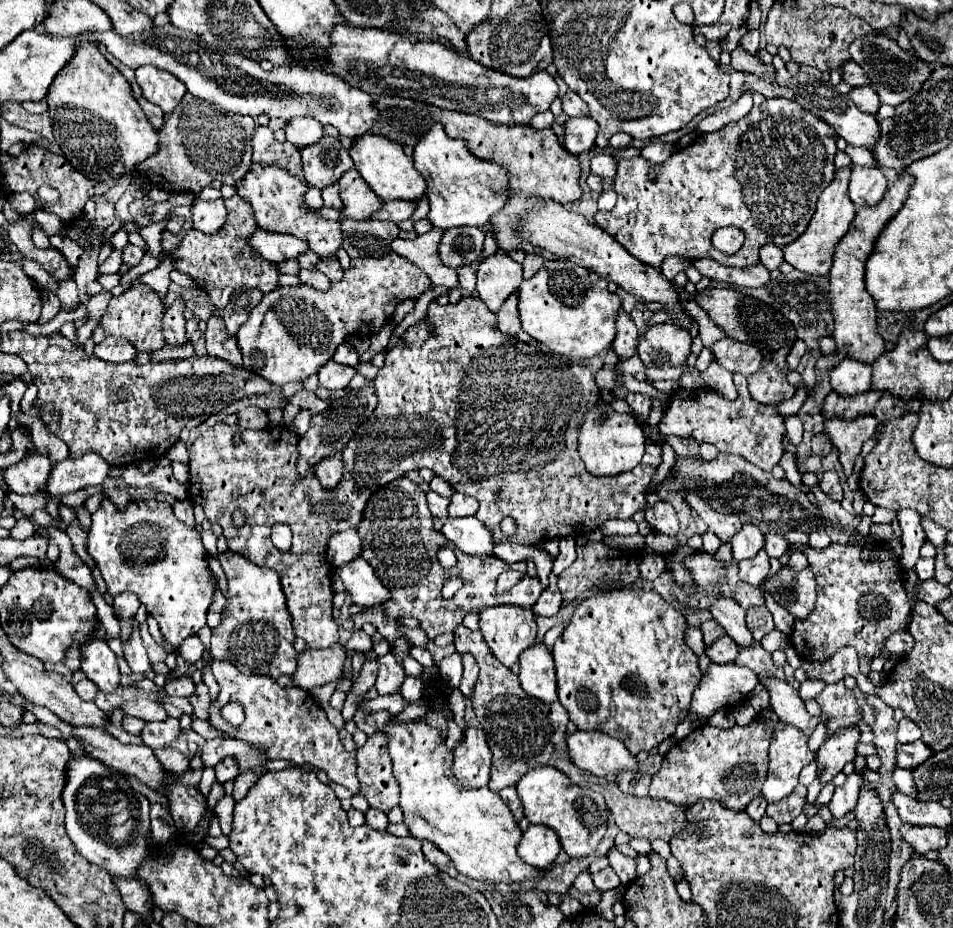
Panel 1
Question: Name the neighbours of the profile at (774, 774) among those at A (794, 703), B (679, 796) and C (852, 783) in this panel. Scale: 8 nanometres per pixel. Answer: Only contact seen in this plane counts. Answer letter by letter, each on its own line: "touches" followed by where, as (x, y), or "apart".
A: touches (796, 727)
B: touches (768, 757)
C: apart

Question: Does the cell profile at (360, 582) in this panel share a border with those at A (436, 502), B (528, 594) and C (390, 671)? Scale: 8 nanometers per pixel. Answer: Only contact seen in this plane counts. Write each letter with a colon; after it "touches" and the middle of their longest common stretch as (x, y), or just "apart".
A: apart
B: touches (378, 579)
C: apart

